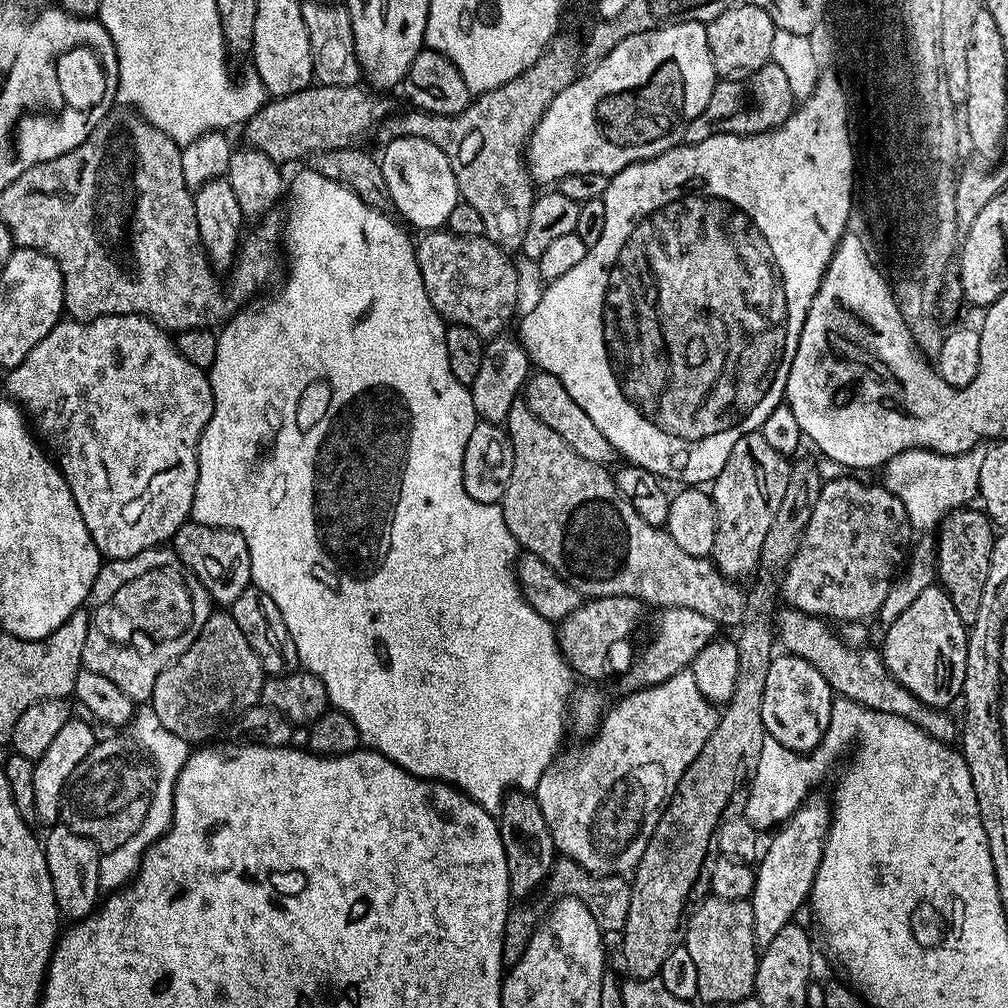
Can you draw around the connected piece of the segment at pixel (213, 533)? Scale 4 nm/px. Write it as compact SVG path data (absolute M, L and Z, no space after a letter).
M185 522L170 541L176 556L202 582L208 595L220 606L230 606L242 590L252 584L250 550L246 538L233 528L215 528L195 522Z

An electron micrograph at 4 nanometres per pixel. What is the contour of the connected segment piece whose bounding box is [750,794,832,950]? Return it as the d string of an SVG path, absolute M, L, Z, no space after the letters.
M808 795L801 802L800 809L789 820L784 821L775 829L774 835L776 837L769 842L768 849L766 847L763 849L762 855L755 865L756 881L754 882L750 903L754 914L754 942L757 949L763 950L770 942L774 942L774 934L778 934L778 930L782 930L782 926L793 923L795 916L792 915L803 904L805 907L806 901L812 895L814 878L818 874L818 866L822 862L824 842L828 839L828 828L832 824L832 805L829 797L827 795L825 797L816 795Z

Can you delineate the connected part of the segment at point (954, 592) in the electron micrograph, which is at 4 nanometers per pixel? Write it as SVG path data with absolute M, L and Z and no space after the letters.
M976 506L955 508L938 525L936 541L936 575L939 587L954 602L958 618L965 626L970 626L978 618L982 602L982 589L986 587L986 574L990 574L990 554L994 539L994 525L983 511Z

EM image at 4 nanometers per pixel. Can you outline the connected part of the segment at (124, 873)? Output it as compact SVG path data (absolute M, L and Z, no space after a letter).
M150 706L141 708L144 709L141 712L139 709L131 721L130 729L132 728L133 732L131 735L143 745L148 755L156 763L156 789L154 790L154 798L150 798L150 810L146 810L146 818L142 818L142 826L138 826L138 830L134 830L132 837L127 842L122 842L122 846L118 846L118 850L110 850L101 855L98 874L100 876L100 888L104 890L124 887L140 869L140 863L148 847L155 840L159 840L168 831L168 827L172 825L176 779L190 755L190 745L187 740L178 738L178 734L170 734L170 730L166 730L166 726L162 726L158 714L154 714L154 710Z

